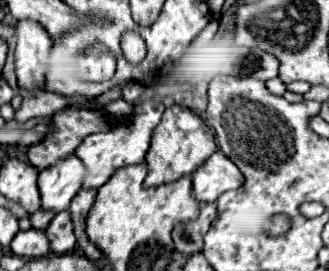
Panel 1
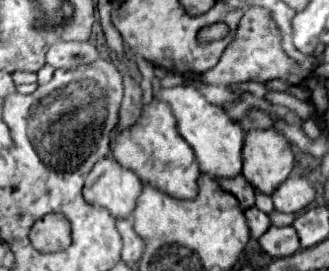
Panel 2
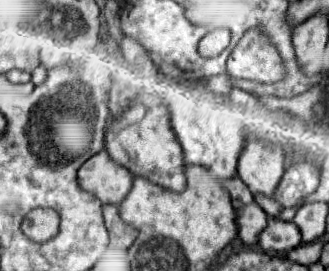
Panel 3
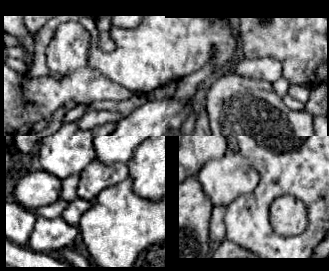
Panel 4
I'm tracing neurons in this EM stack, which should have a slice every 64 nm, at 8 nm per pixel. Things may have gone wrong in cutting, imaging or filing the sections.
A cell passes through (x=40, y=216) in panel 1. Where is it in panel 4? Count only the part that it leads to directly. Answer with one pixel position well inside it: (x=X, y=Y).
(x=69, y=190)

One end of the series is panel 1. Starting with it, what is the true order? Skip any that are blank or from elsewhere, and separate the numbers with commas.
1, 3, 2, 4

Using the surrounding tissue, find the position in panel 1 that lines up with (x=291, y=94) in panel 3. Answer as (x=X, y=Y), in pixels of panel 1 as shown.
(x=47, y=91)

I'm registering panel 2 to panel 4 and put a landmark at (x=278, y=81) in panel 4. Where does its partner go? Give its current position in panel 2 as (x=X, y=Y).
(x=48, y=64)

